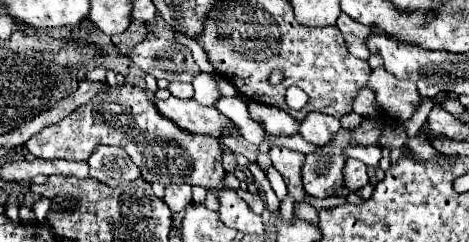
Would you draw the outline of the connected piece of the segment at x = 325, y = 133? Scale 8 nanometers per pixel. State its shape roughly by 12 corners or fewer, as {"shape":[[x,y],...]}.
{"shape":[[306,113],[300,135],[314,145],[330,141],[340,121],[322,113]]}

